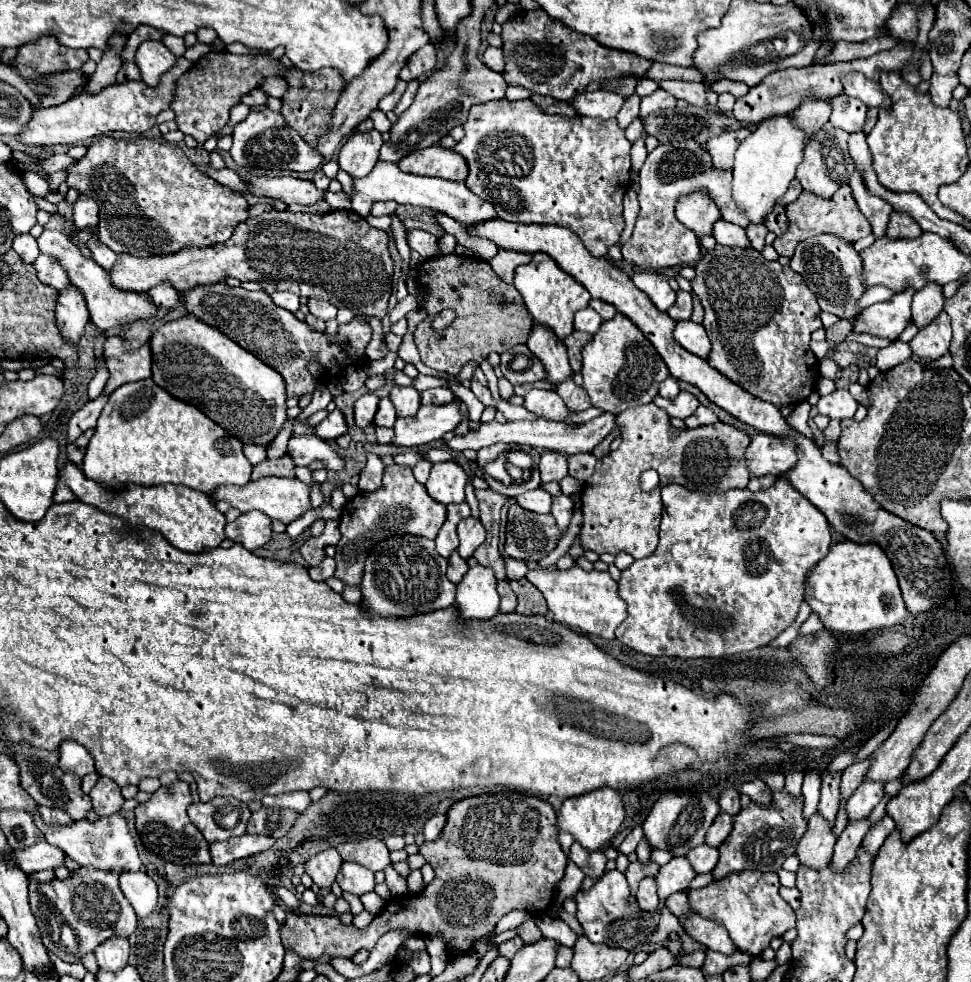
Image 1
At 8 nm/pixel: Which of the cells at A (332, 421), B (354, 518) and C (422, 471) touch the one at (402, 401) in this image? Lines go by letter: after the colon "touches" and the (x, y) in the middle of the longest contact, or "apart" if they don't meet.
A: apart
B: apart
C: apart

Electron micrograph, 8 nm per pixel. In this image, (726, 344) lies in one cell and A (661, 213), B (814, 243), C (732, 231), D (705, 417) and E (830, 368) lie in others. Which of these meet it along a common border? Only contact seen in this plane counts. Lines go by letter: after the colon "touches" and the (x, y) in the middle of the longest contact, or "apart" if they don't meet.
A: touches (700, 258)
B: touches (807, 286)
C: touches (734, 247)
D: apart
E: touches (818, 368)

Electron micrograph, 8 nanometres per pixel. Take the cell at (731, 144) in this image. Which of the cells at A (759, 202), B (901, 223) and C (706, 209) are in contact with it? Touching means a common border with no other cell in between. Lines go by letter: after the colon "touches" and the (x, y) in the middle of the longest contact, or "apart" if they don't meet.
A: touches (736, 149)
B: apart
C: apart

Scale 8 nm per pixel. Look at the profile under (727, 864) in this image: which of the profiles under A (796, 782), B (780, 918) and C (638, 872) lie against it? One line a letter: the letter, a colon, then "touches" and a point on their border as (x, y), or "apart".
A: touches (791, 794)
B: touches (745, 870)
C: apart

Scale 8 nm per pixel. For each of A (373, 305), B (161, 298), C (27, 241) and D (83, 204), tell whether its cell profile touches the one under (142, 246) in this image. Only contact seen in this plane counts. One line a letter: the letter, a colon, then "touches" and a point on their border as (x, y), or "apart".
A: touches (184, 247)
B: apart
C: apart
D: touches (95, 203)

